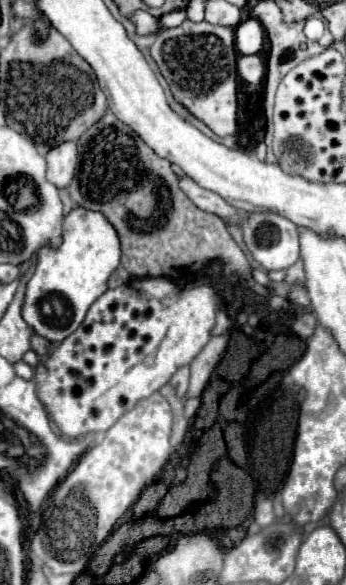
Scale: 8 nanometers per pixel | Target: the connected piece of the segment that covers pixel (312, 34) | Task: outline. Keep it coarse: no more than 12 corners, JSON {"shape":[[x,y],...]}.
{"shape":[[321,19],[305,21],[305,35],[313,41],[321,39],[325,25]]}

